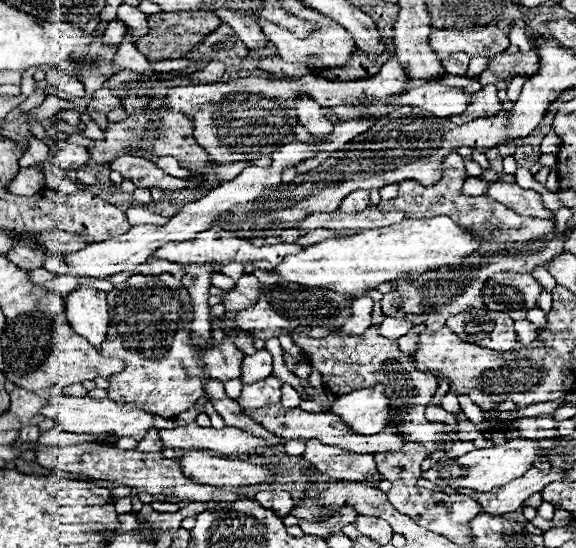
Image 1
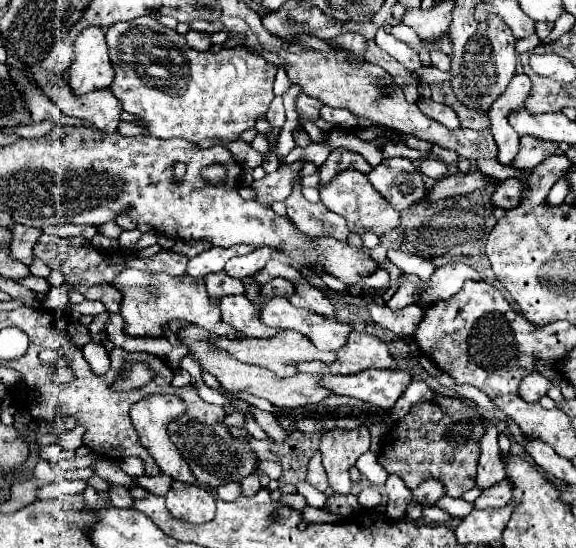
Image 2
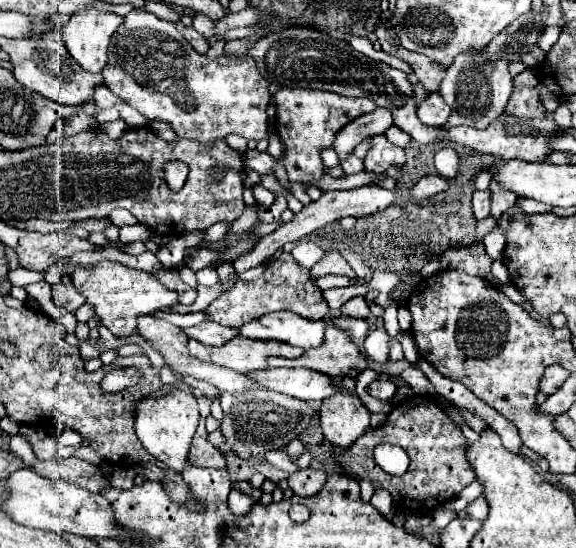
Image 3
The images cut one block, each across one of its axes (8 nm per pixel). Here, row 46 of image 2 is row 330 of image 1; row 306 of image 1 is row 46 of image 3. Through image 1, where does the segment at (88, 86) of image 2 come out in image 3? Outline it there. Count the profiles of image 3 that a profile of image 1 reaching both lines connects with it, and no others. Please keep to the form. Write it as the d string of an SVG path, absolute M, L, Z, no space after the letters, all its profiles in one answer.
M86 6L70 16L62 34L70 56L88 72L98 74L106 64L106 50L122 18L110 12Z

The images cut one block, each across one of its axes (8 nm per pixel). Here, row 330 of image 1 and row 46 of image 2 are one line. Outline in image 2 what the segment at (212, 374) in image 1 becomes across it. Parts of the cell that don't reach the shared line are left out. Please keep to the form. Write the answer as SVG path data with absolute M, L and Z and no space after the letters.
M142 16L142 18L136 18L136 20L130 20L130 22L122 22L122 24L114 24L112 28L106 30L106 42L108 42L108 52L110 52L110 62L116 70L116 78L110 86L110 90L122 100L122 106L126 112L130 114L136 114L142 118L144 122L144 128L152 134L152 136L158 136L158 138L186 138L194 144L206 140L206 138L222 138L222 140L238 140L240 134L248 128L254 128L254 122L266 114L270 102L274 100L274 92L272 92L272 84L274 84L274 76L276 76L276 68L272 68L272 64L268 64L268 60L260 60L260 56L256 56L256 52L248 52L246 48L222 48L218 50L216 54L214 52L196 52L192 50L184 36L180 36L176 30L170 30L166 26L162 26L156 18L152 16Z

